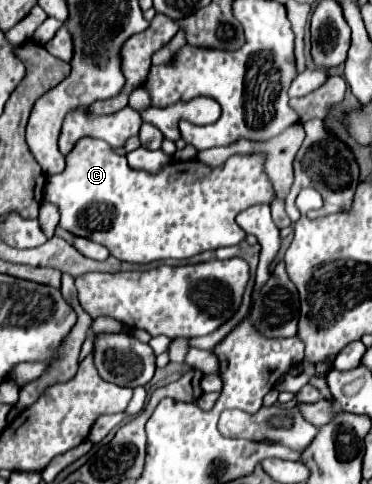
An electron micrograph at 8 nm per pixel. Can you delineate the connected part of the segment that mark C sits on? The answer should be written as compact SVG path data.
M83 137L79 139L79 143L73 147L73 151L65 157L67 159L67 167L65 171L57 173L57 175L49 175L47 177L47 185L45 185L45 201L53 203L59 207L59 213L61 213L61 221L59 221L59 227L73 233L75 237L85 237L85 239L91 239L99 245L105 245L113 257L117 257L119 261L127 261L127 263L137 263L137 265L145 265L145 263L153 263L153 261L163 261L163 259L189 259L197 253L203 253L203 251L213 251L213 249L219 249L219 247L229 247L229 245L237 245L243 237L245 237L245 231L235 223L235 215L255 203L271 203L273 199L273 187L267 179L267 175L263 173L263 155L233 155L231 159L227 159L227 163L223 167L207 167L199 161L173 161L171 165L167 165L161 173L157 175L151 175L147 171L137 171L137 169L131 169L129 163L127 163L127 157L125 155L117 155L113 151L113 147L109 147L107 143L99 141L99 139L91 139L91 137Z

